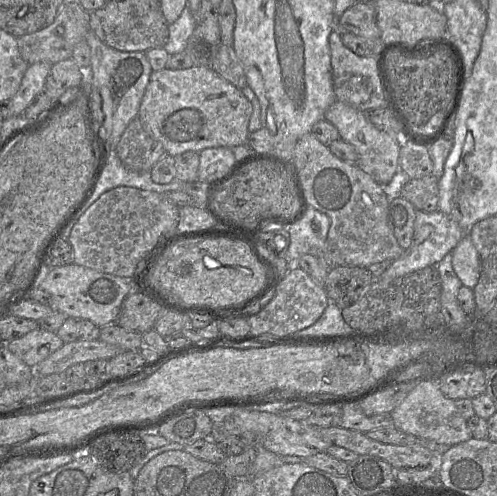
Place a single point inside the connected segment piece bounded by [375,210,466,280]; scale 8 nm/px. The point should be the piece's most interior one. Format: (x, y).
(435, 234)

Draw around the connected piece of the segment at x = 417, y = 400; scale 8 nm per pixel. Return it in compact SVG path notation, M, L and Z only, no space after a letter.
M423 380L414 387L403 401L391 412L394 427L422 441L435 441L437 444L453 446L473 438L467 420L457 409L454 400L440 390L439 381Z

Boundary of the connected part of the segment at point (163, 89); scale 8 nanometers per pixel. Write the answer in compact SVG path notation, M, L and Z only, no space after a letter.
M211 67L153 71L141 101L138 117L144 129L162 143L166 154L200 152L212 147L245 145L253 107L242 90L223 79Z

